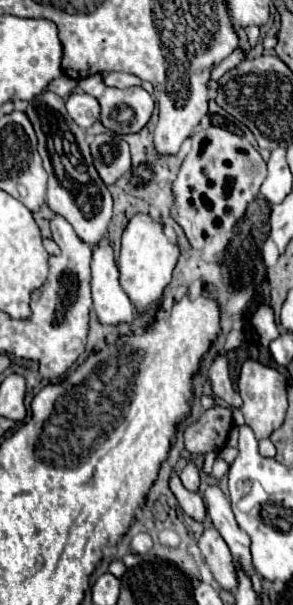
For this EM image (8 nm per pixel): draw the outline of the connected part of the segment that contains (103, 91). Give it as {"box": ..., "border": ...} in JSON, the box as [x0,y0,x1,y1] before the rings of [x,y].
{"box":[79,74,155,134],"border":[[[101,74],[79,80],[79,88],[99,100],[101,122],[117,134],[139,132],[149,122],[155,108],[153,98],[141,86],[125,90],[111,88],[103,82]]]}

